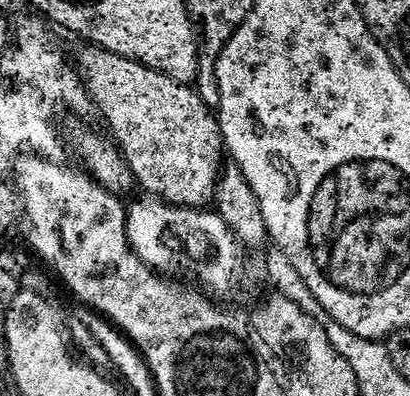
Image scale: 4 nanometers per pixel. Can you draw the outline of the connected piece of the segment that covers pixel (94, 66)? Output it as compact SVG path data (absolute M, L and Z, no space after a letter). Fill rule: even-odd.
M83 45L83 48L80 49L79 59L77 58L77 70L79 78L83 81L83 87L87 90L90 102L94 107L96 105L107 121L107 125L116 139L114 139L114 142L122 152L123 159L131 171L132 180L134 180L138 186L140 183L140 185L143 186L142 190L146 192L146 194L156 195L159 199L164 199L170 203L181 203L185 207L203 207L214 200L215 180L218 179L221 174L221 162L219 163L219 151L221 155L219 120L213 114L212 108L208 107L205 101L201 101L201 97L196 93L194 86L173 81L167 75L160 73L160 71L154 71L151 67L145 66L144 63L138 63L136 59L121 57L109 49L96 47L94 45Z

